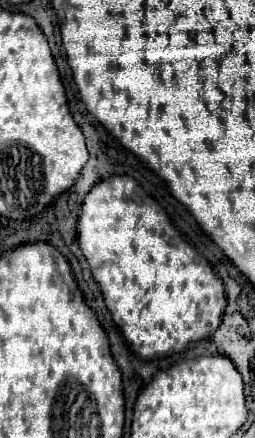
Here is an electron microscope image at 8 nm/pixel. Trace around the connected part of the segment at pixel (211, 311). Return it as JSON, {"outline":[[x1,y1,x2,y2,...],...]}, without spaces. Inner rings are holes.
{"outline":[[114,175,90,189,78,219,78,245,104,295,104,303,112,313,114,323,120,327,130,349,142,359,186,351,220,327,226,309,222,281,214,275,210,263,180,237,164,209,132,177]]}

